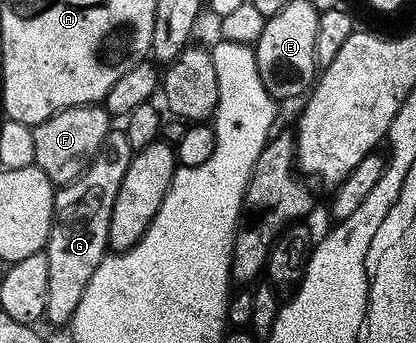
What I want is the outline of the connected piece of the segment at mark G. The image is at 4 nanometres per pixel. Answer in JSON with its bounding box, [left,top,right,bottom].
[44,129,134,324]

